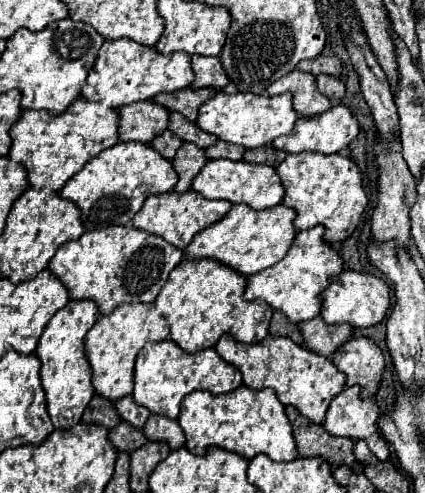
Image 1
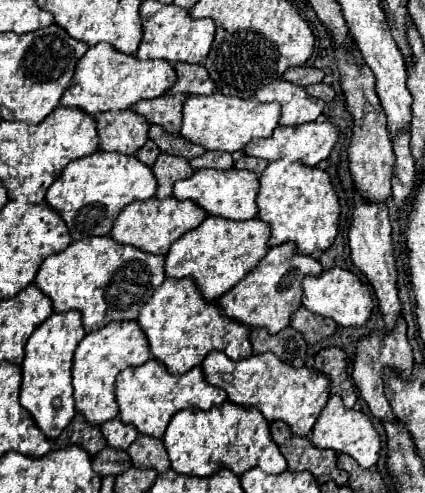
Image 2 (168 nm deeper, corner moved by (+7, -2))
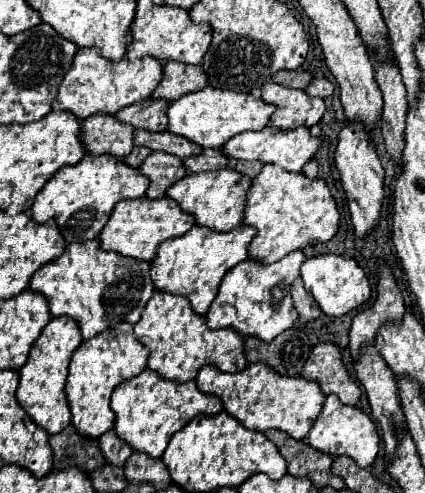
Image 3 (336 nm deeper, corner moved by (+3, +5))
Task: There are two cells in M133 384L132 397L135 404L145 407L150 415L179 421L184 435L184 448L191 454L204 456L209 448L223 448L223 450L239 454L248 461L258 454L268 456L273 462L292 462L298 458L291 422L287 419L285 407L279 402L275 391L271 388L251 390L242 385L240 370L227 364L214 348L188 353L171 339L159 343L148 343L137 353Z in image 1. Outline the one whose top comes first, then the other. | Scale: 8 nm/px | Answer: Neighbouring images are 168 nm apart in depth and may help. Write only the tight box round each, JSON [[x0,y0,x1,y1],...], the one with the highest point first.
[[132,339,242,420],[176,385,298,462]]

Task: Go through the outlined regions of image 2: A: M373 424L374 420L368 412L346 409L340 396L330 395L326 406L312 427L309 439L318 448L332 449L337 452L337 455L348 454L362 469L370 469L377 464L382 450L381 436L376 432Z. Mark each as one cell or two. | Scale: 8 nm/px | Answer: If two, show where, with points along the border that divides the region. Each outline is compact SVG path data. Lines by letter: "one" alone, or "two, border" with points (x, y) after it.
A: one

